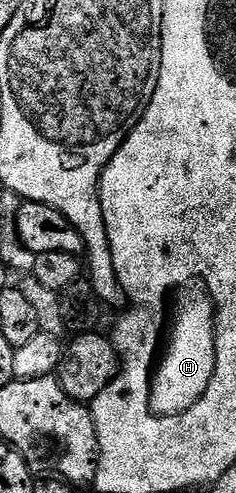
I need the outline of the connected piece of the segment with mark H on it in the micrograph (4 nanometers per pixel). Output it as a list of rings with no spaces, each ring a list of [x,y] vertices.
[[[205,291],[181,293],[182,301],[178,309],[173,309],[172,323],[168,328],[168,339],[164,344],[164,351],[157,361],[154,370],[154,383],[150,385],[150,409],[158,416],[179,416],[190,408],[196,408],[200,398],[208,390],[214,377],[216,366],[216,346],[214,345],[214,302]]]

